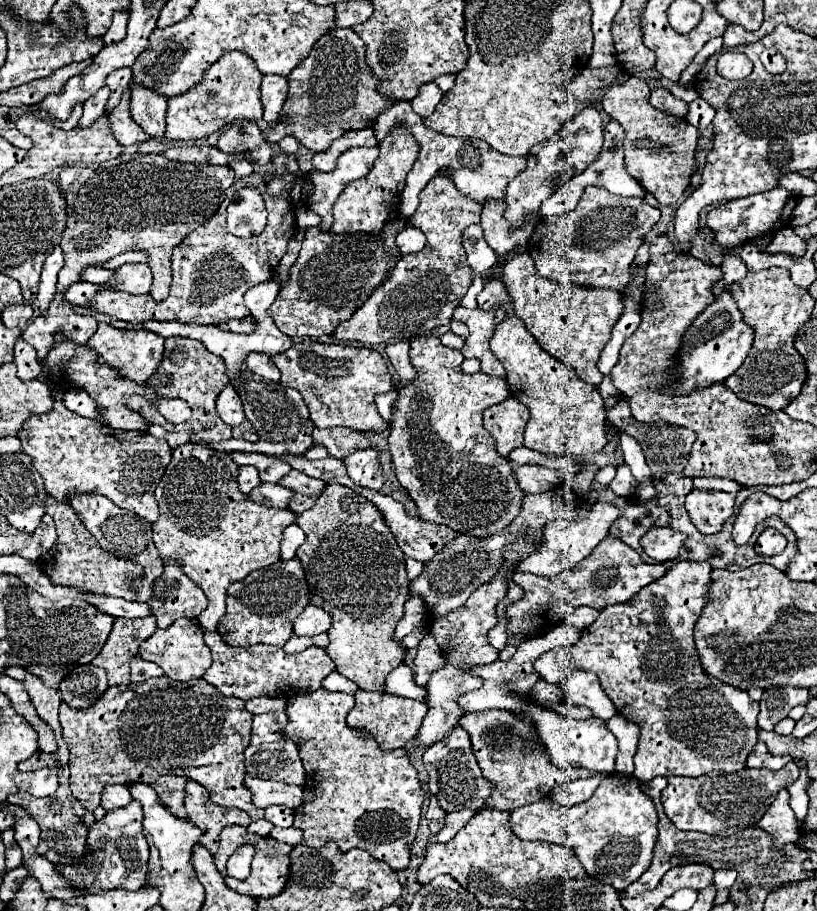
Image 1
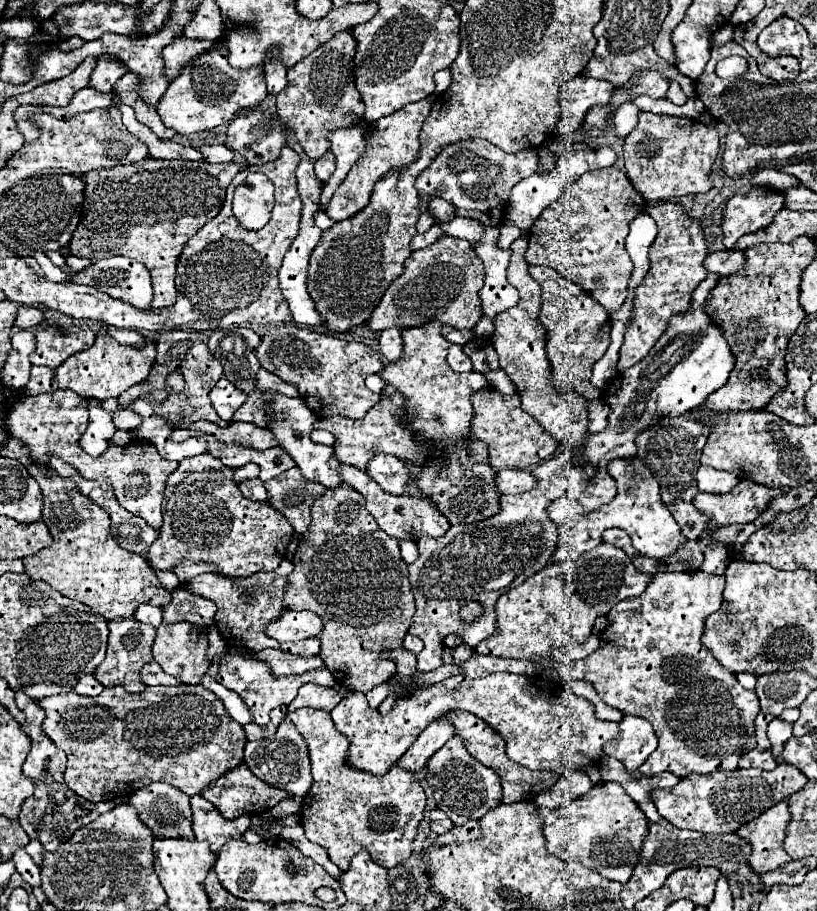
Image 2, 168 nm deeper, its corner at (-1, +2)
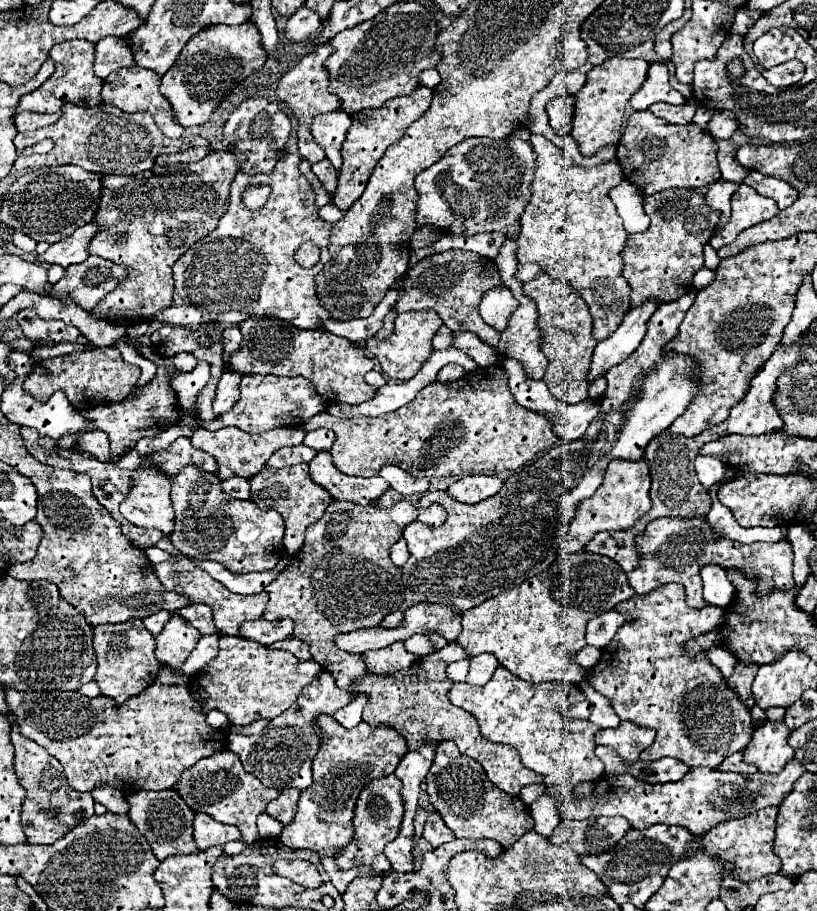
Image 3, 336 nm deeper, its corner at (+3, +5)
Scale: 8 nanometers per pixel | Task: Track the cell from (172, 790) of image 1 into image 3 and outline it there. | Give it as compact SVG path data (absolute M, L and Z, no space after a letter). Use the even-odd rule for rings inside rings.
M140 790L128 796L128 816L132 824L146 836L152 852L158 860L164 860L172 854L190 854L196 852L196 844L192 838L192 822L194 812L186 806L182 796L176 790Z

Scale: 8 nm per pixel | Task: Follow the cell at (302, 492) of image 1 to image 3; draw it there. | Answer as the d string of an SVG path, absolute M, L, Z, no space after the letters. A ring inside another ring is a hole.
M296 464L288 468L264 468L260 474L250 478L250 492L252 492L252 502L256 502L262 510L276 510L282 514L286 532L284 532L284 548L288 554L294 554L302 548L304 544L304 530L306 526L314 524L330 504L330 494L322 490L322 486L314 484L308 474L308 464Z

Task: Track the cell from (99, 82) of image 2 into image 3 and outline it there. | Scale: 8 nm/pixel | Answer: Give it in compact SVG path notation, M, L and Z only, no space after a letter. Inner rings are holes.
M116 36L102 38L96 44L94 74L104 80L106 76L110 76L112 72L116 72L118 68L124 68L124 66L134 66L134 58L132 58L130 48L126 46L126 40L116 38Z

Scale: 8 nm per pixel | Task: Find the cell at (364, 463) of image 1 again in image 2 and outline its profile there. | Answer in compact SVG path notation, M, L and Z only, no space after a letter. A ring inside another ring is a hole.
M378 455L370 461L370 465L366 467L366 473L388 493L392 495L406 495L408 493L408 483L412 481L412 473L406 467L406 463L402 463L400 459L396 459L394 455Z

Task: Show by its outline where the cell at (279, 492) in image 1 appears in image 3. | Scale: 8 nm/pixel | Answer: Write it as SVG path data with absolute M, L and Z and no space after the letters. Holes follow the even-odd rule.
M234 476L222 482L222 490L232 496L232 498L240 498L240 500L248 500L250 498L250 482L246 478Z

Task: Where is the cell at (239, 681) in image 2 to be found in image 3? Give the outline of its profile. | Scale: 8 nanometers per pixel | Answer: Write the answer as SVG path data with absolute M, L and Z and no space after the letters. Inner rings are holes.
M220 636L218 656L204 666L198 676L190 678L190 692L202 704L204 712L218 708L232 724L250 724L260 718L276 718L288 710L288 702L294 702L300 690L322 672L320 664L312 658L298 662L284 650L272 650L254 640L240 636Z

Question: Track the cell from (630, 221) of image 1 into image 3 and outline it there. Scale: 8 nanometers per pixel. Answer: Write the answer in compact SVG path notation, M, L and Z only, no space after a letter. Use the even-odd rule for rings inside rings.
M532 134L530 144L538 160L532 198L520 218L522 230L516 258L520 264L538 264L552 278L568 280L590 308L594 338L604 340L616 330L630 308L630 286L622 276L622 250L628 234L608 194L614 186L622 184L622 168L616 160L594 168L576 168L540 134Z

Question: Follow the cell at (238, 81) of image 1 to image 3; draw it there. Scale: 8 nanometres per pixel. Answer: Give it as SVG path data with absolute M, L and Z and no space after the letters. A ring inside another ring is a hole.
M244 22L240 26L216 24L198 32L182 48L176 64L162 76L160 92L170 102L174 120L180 126L206 124L220 102L224 102L242 80L262 70L264 62L266 52L260 46L258 28L252 22Z

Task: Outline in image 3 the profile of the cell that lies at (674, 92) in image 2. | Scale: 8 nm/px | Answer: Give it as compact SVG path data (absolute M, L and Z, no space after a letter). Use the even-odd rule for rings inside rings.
M664 62L650 64L648 78L644 86L630 98L632 108L648 108L654 102L668 102L668 104L684 104L686 98L678 90L674 90L668 82L668 68Z

